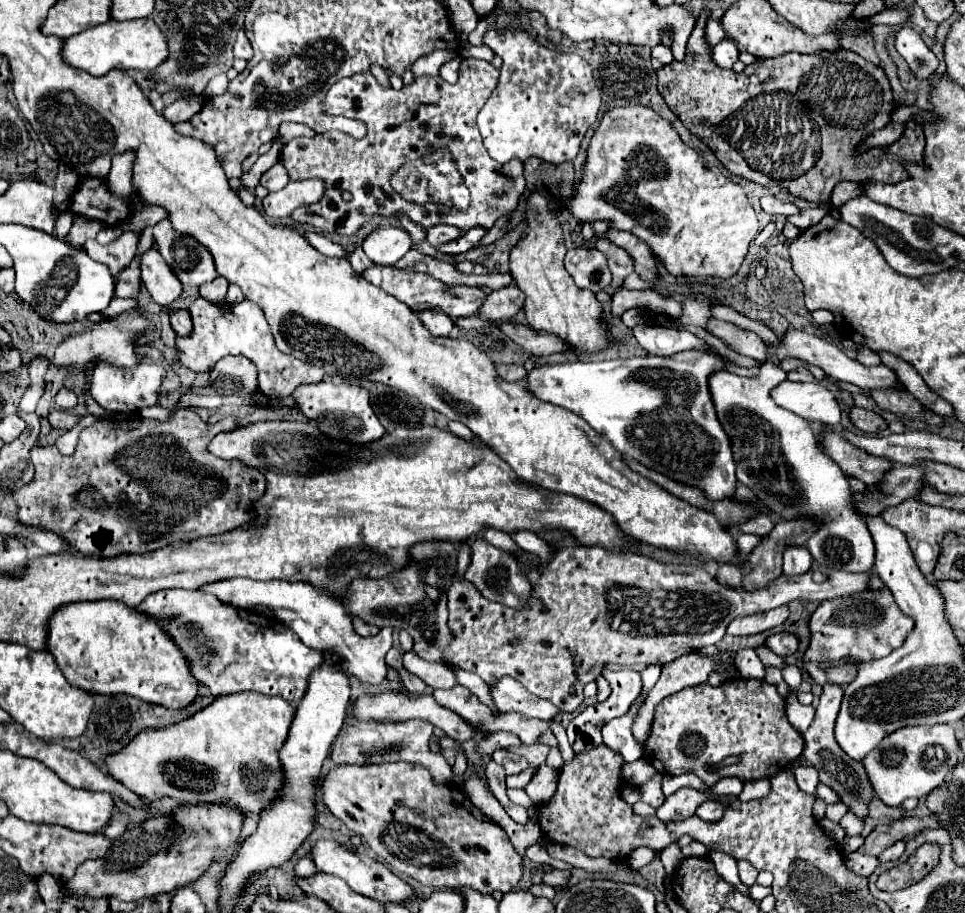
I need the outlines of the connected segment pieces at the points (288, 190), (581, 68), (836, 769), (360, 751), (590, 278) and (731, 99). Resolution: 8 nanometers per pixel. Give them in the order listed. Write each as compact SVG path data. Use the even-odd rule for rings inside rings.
M306 179L306 181L290 181L284 189L276 193L268 193L262 201L264 211L268 217L274 219L286 219L292 209L298 209L302 205L310 205L322 197L322 181L318 179Z
M500 11L496 17L496 25L490 25L486 29L484 45L488 45L502 59L500 83L498 83L498 89L494 89L494 93L482 107L482 111L478 113L478 129L482 133L482 139L490 157L494 157L494 161L502 165L512 159L520 159L524 163L530 157L538 157L554 165L572 161L580 149L584 133L596 121L598 109L602 105L600 89L596 87L590 63L574 53L560 53L560 51L552 51L548 47L538 45L518 25L518 13ZM496 25L504 25L504 31L498 31Z
M828 681L822 687L822 703L818 705L818 713L816 713L812 725L802 733L804 741L806 741L802 755L816 767L816 771L820 775L820 783L830 785L834 791L838 791L838 795L842 797L842 803L848 805L848 809L852 813L856 813L856 817L862 819L862 805L866 805L866 801L870 801L870 797L874 797L874 791L870 789L868 777L864 773L864 765L860 761L846 757L846 753L842 753L842 749L836 745L834 721L838 717L842 695L844 695L844 689L838 683Z
M368 721L368 723L354 723L344 725L338 733L336 741L332 743L332 761L336 765L380 765L380 763L394 763L394 761L408 761L426 767L434 781L452 781L452 767L448 761L428 761L428 741L432 737L434 727L426 721L404 721L404 723L390 723L390 721Z
M574 247L566 253L566 269L572 279L582 287L594 293L606 289L612 283L612 273L608 269L606 255L596 247Z
M704 9L700 15L698 15L698 21L696 21L696 27L690 35L690 41L688 41L688 47L686 47L686 59L684 61L672 61L664 67L660 67L656 71L658 75L658 91L662 93L664 101L668 103L668 107L680 117L680 121L684 123L684 127L696 135L700 141L712 145L712 149L716 147L716 157L718 161L734 175L740 175L748 181L754 181L754 183L760 183L764 187L786 187L794 197L800 197L800 199L806 199L806 201L812 201L812 203L818 203L818 205L826 205L830 201L830 195L832 195L832 189L836 187L836 183L840 181L856 181L856 183L866 183L866 181L882 181L882 183L900 183L904 179L910 177L910 173L906 171L906 163L920 163L922 165L922 159L924 159L924 145L926 145L926 139L924 139L924 129L922 125L918 125L916 121L908 121L906 123L906 129L904 133L900 135L900 139L884 149L880 147L872 147L868 149L864 155L862 153L856 153L856 147L868 137L872 135L874 131L878 129L884 129L888 123L890 123L890 115L894 113L896 105L894 105L894 97L892 97L892 89L890 89L890 83L888 83L888 77L884 73L882 67L862 59L860 55L852 53L852 51L846 51L846 49L838 49L834 53L812 53L812 55L802 55L802 53L784 53L780 57L774 57L774 59L758 59L754 61L752 65L748 65L742 73L734 73L732 69L720 69L714 61L712 61L712 47L706 45L706 23L710 19L710 11Z

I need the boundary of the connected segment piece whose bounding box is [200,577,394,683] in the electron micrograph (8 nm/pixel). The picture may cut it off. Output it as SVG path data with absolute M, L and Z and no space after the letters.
M226 579L226 581L214 581L208 585L202 585L204 593L216 595L220 601L226 601L228 605L238 605L242 609L246 607L266 607L274 613L278 621L282 621L286 627L290 627L304 645L316 651L334 651L338 653L344 663L342 667L356 675L362 683L378 683L386 679L386 663L384 655L392 647L392 627L380 629L376 637L358 637L352 629L352 617L342 609L342 603L328 593L316 589L310 583L290 583L290 581L252 581L252 579Z

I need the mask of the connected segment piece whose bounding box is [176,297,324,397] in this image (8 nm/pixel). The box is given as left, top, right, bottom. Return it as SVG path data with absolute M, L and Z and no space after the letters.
M200 297L190 305L190 315L194 331L190 337L176 337L176 347L180 351L180 361L192 371L208 371L226 355L244 355L256 365L258 383L268 397L288 397L298 385L320 383L324 379L324 369L278 351L262 307L248 299L238 305L220 307Z

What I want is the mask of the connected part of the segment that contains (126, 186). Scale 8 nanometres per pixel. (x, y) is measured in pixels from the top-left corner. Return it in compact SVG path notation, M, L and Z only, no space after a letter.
M126 151L122 155L112 157L112 169L108 173L108 187L114 195L130 199L134 193L132 187L132 165L134 165L136 155L132 151Z

